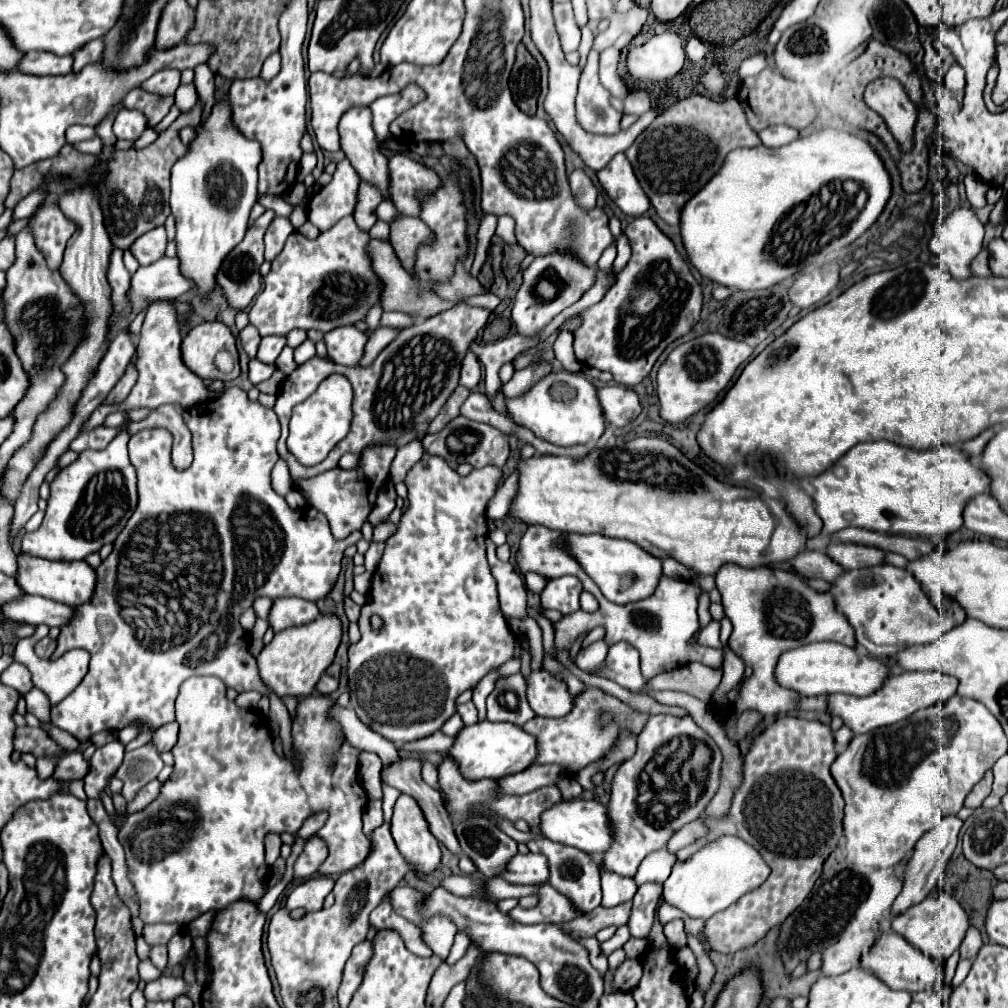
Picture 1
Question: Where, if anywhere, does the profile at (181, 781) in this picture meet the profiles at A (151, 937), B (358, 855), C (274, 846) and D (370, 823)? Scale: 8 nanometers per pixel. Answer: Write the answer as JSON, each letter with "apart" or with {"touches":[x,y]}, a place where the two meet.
{"A":{"touches":[165,922]},"B":{"touches":[332,775]},"C":{"touches":[264,846]},"D":"apart"}

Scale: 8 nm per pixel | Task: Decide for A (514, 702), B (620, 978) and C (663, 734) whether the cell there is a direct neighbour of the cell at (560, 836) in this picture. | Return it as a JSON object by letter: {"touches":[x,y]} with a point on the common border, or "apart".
{"A":"apart","B":"apart","C":{"touches":[611,828]}}

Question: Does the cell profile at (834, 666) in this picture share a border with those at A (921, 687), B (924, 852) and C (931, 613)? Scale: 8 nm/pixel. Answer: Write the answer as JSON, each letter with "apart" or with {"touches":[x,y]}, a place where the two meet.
{"A":{"touches":[858,695]},"B":"apart","C":{"touches":[872,656]}}

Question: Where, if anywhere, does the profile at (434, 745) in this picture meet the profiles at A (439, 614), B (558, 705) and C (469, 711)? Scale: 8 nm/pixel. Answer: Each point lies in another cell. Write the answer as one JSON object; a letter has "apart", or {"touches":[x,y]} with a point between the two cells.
{"A":{"touches":[419,738]},"B":"apart","C":"apart"}

